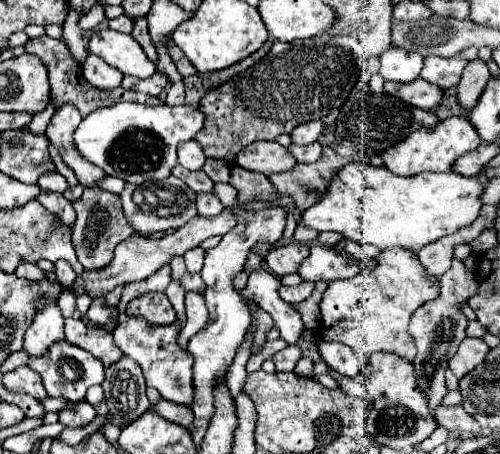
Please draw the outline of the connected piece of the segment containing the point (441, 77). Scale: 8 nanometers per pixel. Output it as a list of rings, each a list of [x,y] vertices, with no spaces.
[[[468,47],[462,53],[450,57],[450,59],[442,59],[442,57],[428,57],[424,59],[424,69],[420,73],[422,79],[426,79],[428,83],[438,85],[440,89],[448,89],[448,87],[456,87],[462,75],[462,69],[478,57],[478,49],[476,47]]]

